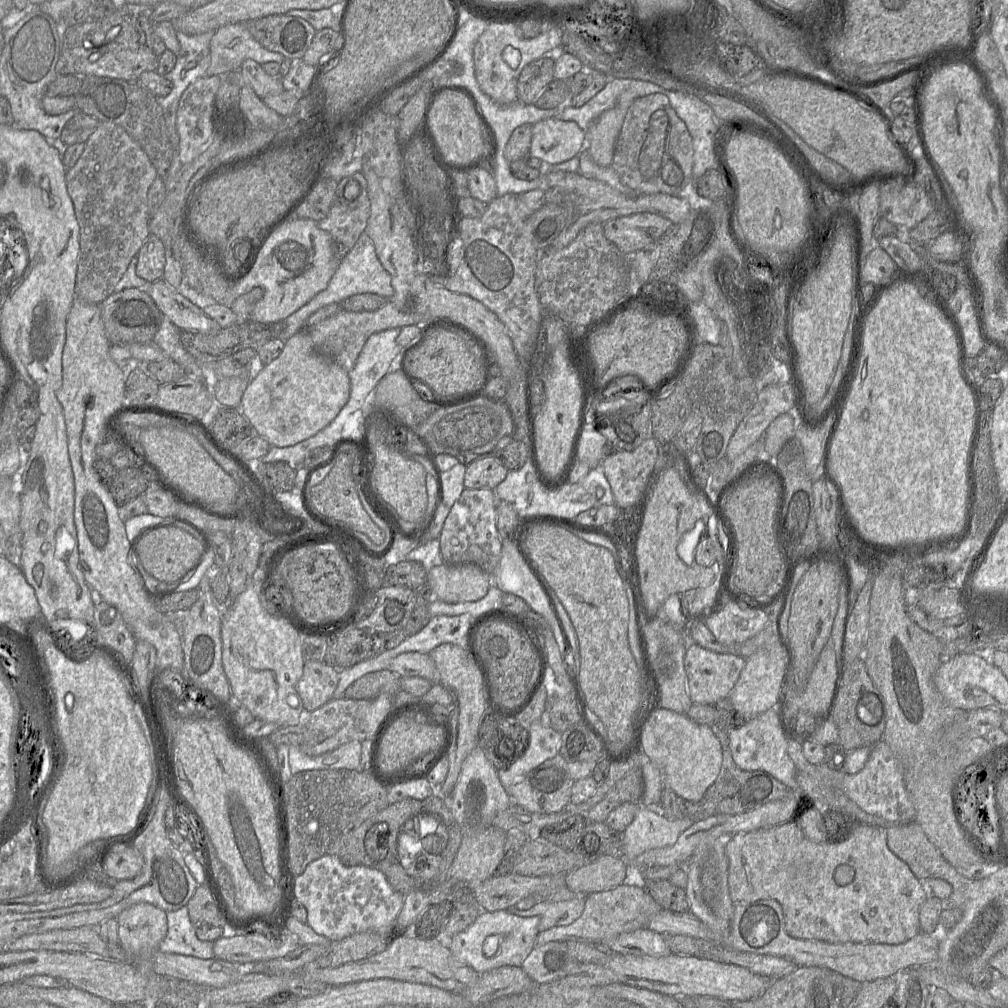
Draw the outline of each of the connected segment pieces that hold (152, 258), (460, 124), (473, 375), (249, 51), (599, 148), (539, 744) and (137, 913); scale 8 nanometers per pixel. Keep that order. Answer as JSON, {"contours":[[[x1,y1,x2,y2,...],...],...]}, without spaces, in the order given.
{"contours":[[[149,235,137,253,136,274,149,283,163,278,165,246,155,235]],[[444,89,436,95,428,112,428,125,444,159,458,169,475,167,491,155,491,140,486,125,467,96,458,90]],[[429,329,423,342,408,352,404,359,409,373,428,383,443,397,463,395,480,389,485,368,478,346,465,334,454,329]],[[246,22,224,25,218,28,210,41,211,63,207,76,240,71,246,59,259,64,281,63,284,55,266,49,250,33]],[[612,108,604,111,589,126,587,150,599,166,611,166,617,138,628,109]],[[546,711,528,727,528,732,528,746,522,756,507,769,497,770,500,782,508,794,511,785,522,781,544,761,560,754,561,733,551,727]],[[140,903,140,904,135,904,130,906,129,908,125,909,124,911,122,911,118,916,117,916,117,922,118,922,118,935,119,935,119,944,121,945,121,947,124,949,124,951,126,952,128,959,134,963,134,965,136,967,139,968,139,970,144,973,145,975,158,975,158,976,162,976,160,974,155,973,152,969,151,969,151,957,154,955,154,953,159,949,159,945,160,942,164,939,166,933,167,933,167,914,164,910,158,908,155,905,149,904,149,903]]]}

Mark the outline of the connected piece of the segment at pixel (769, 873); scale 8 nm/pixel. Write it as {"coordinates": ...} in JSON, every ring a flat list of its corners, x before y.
{"coordinates":[[794,819,794,820,785,822,783,824,780,824,778,826,774,826,771,828,762,828,762,829,758,829,758,830,750,831,750,832,734,834,726,842,725,848,726,848,727,858,728,858,728,885,729,885,729,892,730,892,730,897,732,901,734,903,751,902,751,901,762,900,762,899,773,899,773,900,778,901,782,907,784,921,785,921,785,929,791,936,796,937,796,938,824,940,824,941,832,942,832,943,843,943,843,942,873,942,873,943,889,943,889,944,903,943,915,937,917,934,921,932,921,926,919,922,920,909,929,897,934,897,934,896,928,896,921,881,913,874,913,872,910,870,908,865,904,861,902,861,900,858,898,858,890,850,886,842,885,828,869,825,869,824,862,823,859,821,854,821,853,827,851,828,849,835,842,841,814,842,810,840,809,838,807,838,807,836,804,834,801,827,796,823]]}

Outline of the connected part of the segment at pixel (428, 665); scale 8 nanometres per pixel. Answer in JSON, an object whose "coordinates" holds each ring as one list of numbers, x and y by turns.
{"coordinates":[[404,652,388,663,388,669,401,677,423,677,433,683,439,683,439,672,428,653]]}

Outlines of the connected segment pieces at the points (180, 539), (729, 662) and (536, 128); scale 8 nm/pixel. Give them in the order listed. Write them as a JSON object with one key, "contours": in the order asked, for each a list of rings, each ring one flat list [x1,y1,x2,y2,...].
{"contours":[[[176,523,146,530,133,545,145,571,162,582,177,582,188,578,203,559,207,546,207,542,190,528]],[[692,641,686,648,684,667,693,704,713,704,728,697,735,686,746,659,732,654,722,654,705,649]],[[547,118,532,126,529,154,547,165,556,165,577,156,585,132,576,122]]]}

